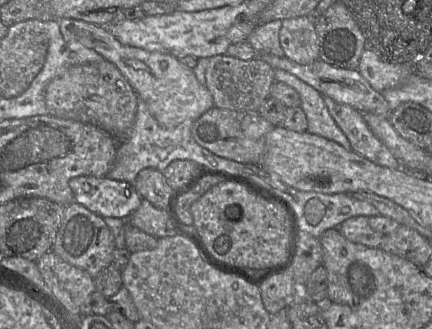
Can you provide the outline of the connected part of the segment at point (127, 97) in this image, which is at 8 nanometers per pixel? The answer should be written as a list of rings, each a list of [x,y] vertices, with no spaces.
[[[110,61],[83,64],[70,67],[53,78],[45,89],[48,114],[58,118],[71,119],[95,125],[110,133],[118,142],[125,140],[134,123],[139,98],[120,70]]]

